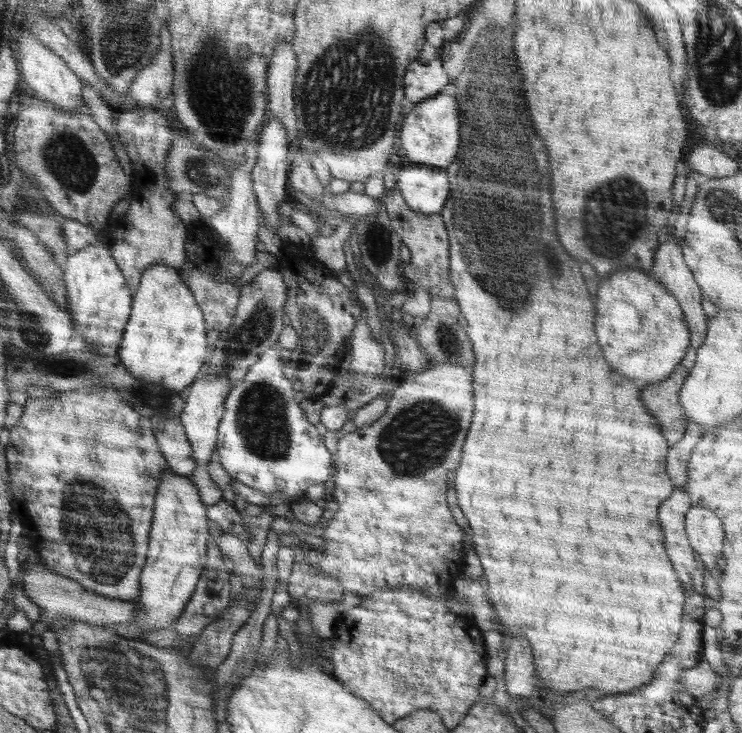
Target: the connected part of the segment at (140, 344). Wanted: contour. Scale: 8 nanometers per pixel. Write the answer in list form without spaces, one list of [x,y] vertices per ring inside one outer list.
[[[156,263],[150,265],[141,274],[139,287],[135,290],[134,296],[132,297],[131,311],[126,325],[128,330],[126,330],[126,332],[124,332],[124,336],[122,336],[120,360],[122,360],[122,364],[126,366],[126,370],[130,372],[132,376],[140,378],[143,383],[162,384],[162,386],[166,387],[170,390],[170,392],[185,393],[189,386],[200,376],[202,368],[207,362],[208,352],[206,352],[206,350],[208,350],[208,348],[206,348],[206,328],[204,328],[202,309],[198,306],[192,291],[186,286],[186,283],[183,282],[179,271],[179,269],[175,269],[174,267]]]

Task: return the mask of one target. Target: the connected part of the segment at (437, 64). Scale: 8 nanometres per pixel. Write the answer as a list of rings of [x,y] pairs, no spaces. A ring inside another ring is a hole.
[[[438,58],[412,62],[404,78],[406,100],[414,104],[421,103],[442,92],[444,86],[450,84],[450,78],[442,67],[443,62]]]

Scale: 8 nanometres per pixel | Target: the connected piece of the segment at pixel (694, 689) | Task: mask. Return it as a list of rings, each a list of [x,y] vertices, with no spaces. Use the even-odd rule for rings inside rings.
[[[705,660],[682,671],[681,678],[678,678],[678,681],[681,681],[682,687],[684,687],[684,691],[696,698],[713,696],[717,690],[719,680],[720,674]]]

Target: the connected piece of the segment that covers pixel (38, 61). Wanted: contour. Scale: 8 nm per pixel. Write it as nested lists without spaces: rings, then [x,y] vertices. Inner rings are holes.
[[[23,32],[19,38],[14,38],[14,44],[18,45],[18,58],[20,59],[20,69],[22,85],[27,85],[35,92],[35,97],[47,101],[48,104],[54,105],[66,112],[86,113],[88,107],[82,99],[81,80],[66,67],[66,62],[52,52],[41,41],[34,37],[31,32]]]

